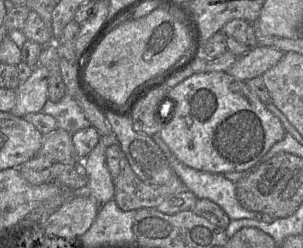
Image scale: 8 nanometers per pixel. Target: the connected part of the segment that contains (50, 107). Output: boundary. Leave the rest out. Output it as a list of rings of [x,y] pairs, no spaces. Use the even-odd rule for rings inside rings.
[[[68,93],[58,102],[48,99],[41,112],[52,116],[57,122],[57,128],[70,134],[91,126],[80,106]]]

